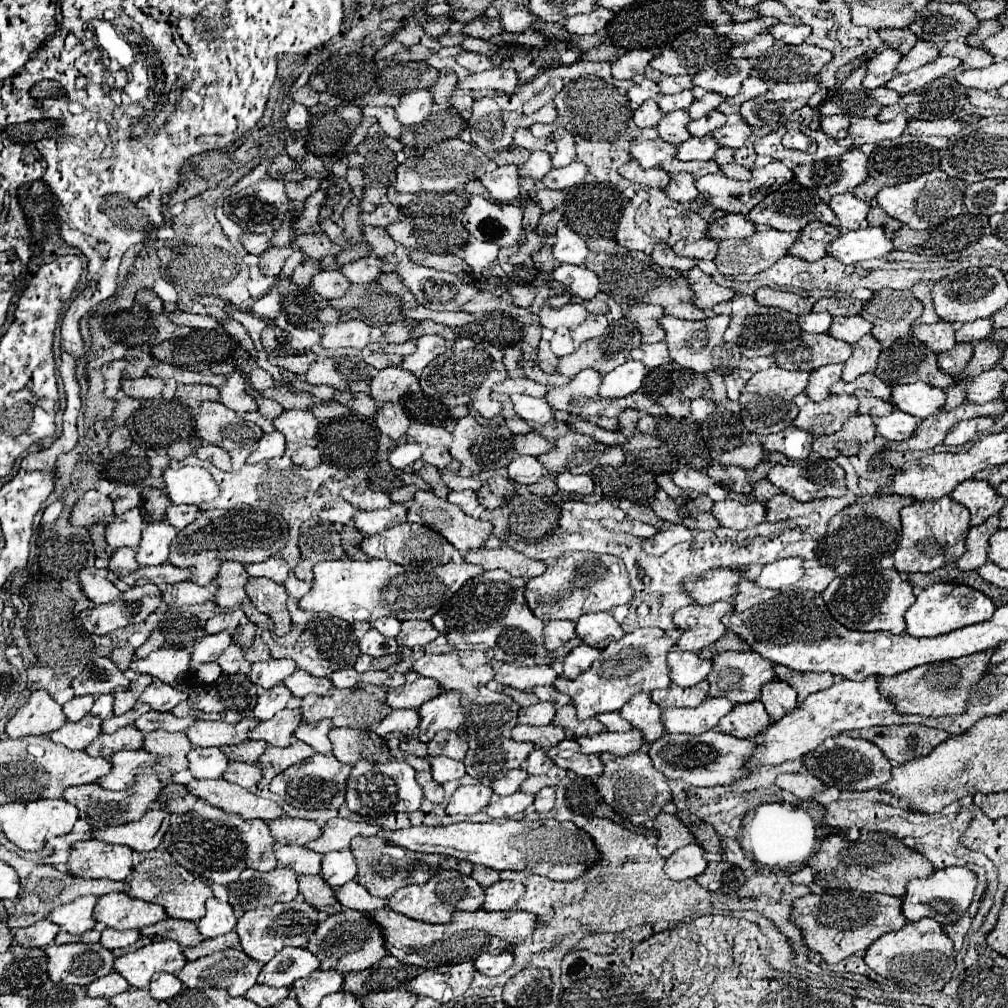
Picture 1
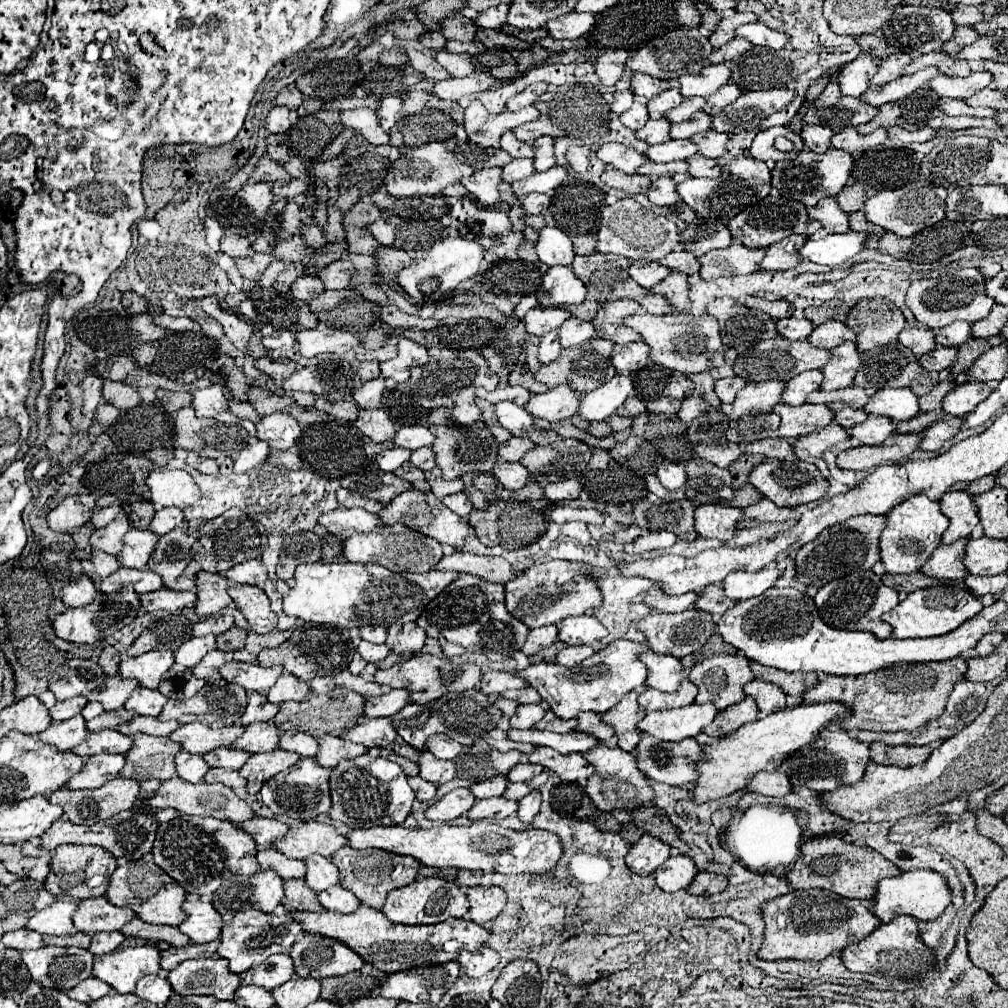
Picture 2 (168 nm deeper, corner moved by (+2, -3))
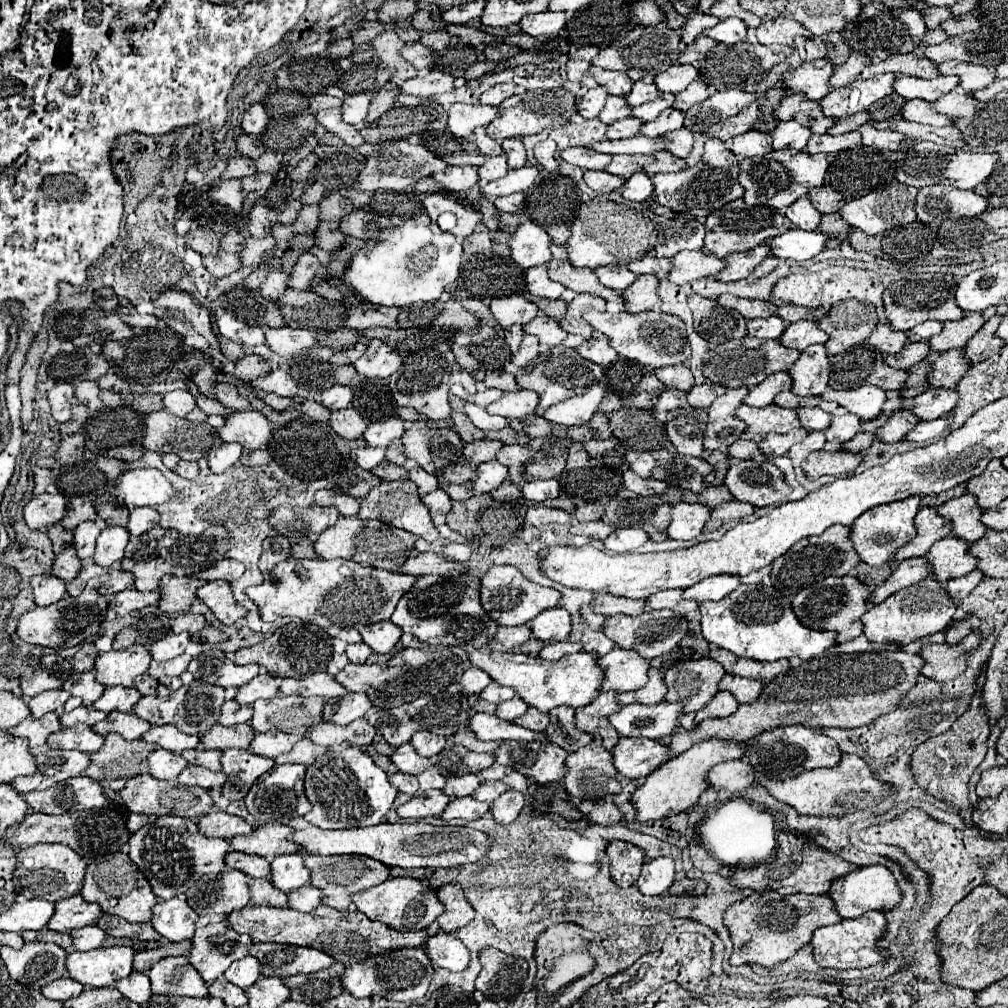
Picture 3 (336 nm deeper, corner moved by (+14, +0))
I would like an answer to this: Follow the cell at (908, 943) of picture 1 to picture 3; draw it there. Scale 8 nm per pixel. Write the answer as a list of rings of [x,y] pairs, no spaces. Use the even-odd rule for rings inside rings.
[[[865,912],[859,918],[853,920],[841,920],[833,926],[827,928],[817,928],[817,932],[813,932],[813,940],[809,942],[813,946],[813,958],[819,966],[823,968],[867,968],[873,964],[883,964],[885,958],[883,954],[877,950],[877,940],[881,940],[883,932],[885,932],[885,916],[881,912]]]

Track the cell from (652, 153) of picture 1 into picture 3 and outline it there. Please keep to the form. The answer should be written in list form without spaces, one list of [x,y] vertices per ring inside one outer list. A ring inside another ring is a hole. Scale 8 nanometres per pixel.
[[[565,148],[559,152],[559,158],[583,170],[605,170],[611,156],[593,152],[589,148]]]

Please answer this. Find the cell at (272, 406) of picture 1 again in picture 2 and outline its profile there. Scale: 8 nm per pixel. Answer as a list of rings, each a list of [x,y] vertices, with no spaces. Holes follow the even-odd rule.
[[[229,399],[229,407],[231,407],[231,413],[237,415],[239,419],[249,419],[253,423],[259,423],[261,417],[255,413],[255,407],[247,401],[235,401],[235,399]]]

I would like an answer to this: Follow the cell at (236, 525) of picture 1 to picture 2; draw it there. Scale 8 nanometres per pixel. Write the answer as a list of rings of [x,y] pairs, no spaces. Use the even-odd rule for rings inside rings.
[[[233,507],[211,521],[199,521],[193,529],[183,525],[163,535],[149,559],[149,569],[159,573],[165,587],[173,591],[195,591],[199,571],[225,573],[237,563],[259,557],[261,551],[267,549],[267,543],[269,537],[265,527],[257,525],[257,521],[243,513],[239,507]]]

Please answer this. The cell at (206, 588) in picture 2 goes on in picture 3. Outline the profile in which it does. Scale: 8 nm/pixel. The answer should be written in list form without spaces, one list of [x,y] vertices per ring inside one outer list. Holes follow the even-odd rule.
[[[165,576],[161,580],[161,600],[157,602],[159,610],[167,614],[181,614],[191,608],[191,604],[197,600],[195,592],[197,588],[205,584],[197,578],[177,578],[177,576]]]

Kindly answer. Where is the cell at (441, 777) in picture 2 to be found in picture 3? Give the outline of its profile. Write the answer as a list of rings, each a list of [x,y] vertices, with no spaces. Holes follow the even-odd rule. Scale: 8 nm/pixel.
[[[403,744],[399,746],[393,756],[391,756],[391,762],[401,770],[401,772],[407,772],[407,774],[421,774],[423,770],[427,770],[431,766],[429,758],[421,758],[411,744]]]

